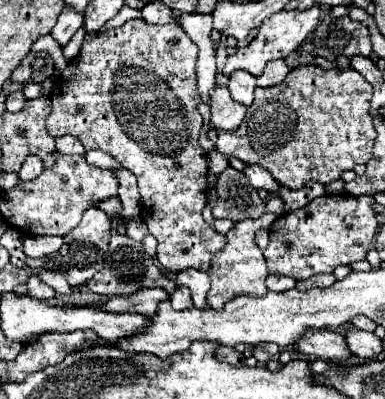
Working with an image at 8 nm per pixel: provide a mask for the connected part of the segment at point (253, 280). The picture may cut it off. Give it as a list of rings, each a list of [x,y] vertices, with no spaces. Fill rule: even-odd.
[[[266,213],[260,219],[244,219],[238,221],[228,233],[226,233],[226,247],[212,259],[212,267],[208,271],[210,279],[212,279],[212,287],[208,291],[208,305],[212,309],[222,309],[232,297],[238,295],[250,295],[250,297],[264,297],[264,293],[268,293],[266,287],[266,261],[264,255],[260,251],[260,247],[254,243],[254,233],[264,227],[264,225],[272,225],[276,219],[276,215]]]

